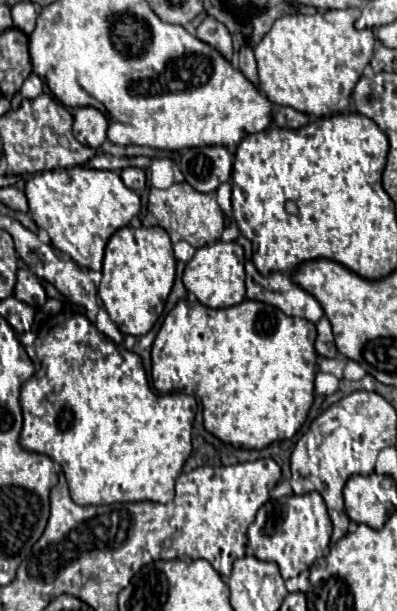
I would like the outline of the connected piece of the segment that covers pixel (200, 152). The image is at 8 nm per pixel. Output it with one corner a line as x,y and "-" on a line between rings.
224,146
182,148
180,170
198,192
214,192
232,174
232,156

